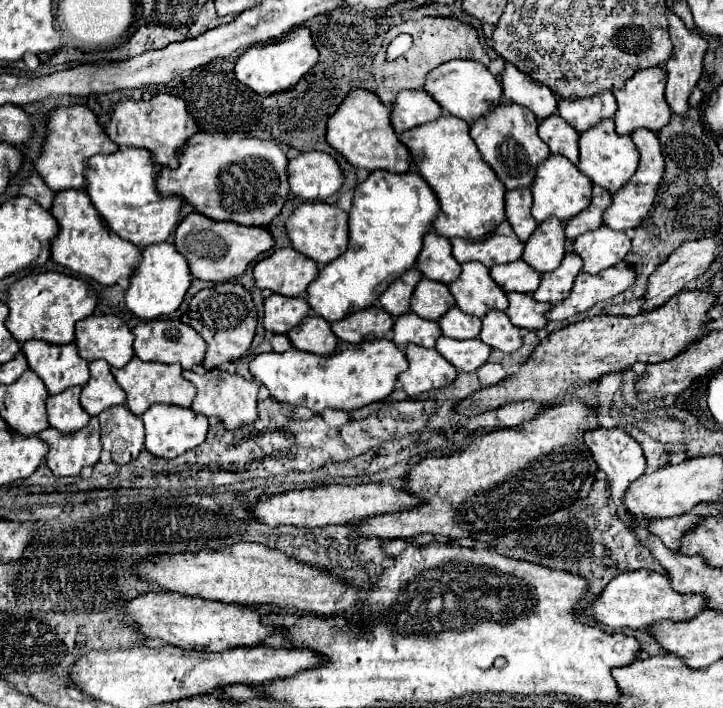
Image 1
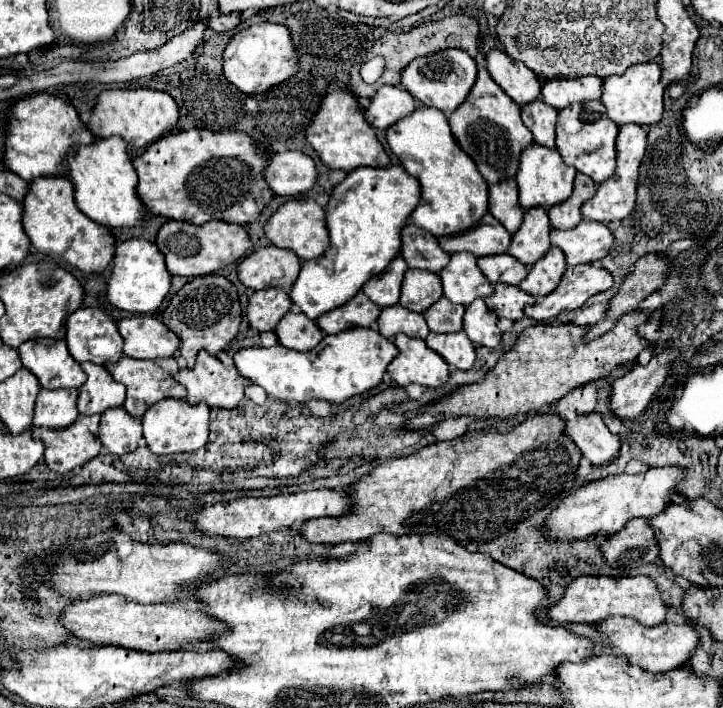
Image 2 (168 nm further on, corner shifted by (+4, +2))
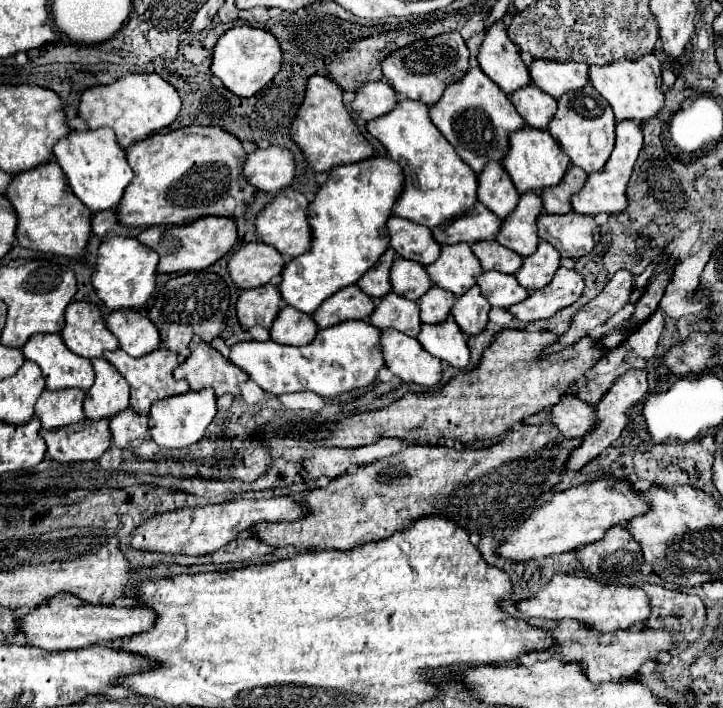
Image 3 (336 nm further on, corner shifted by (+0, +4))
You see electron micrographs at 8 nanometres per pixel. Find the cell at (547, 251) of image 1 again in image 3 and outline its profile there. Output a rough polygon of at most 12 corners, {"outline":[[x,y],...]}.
{"outline":[[520,195],[502,221],[496,241],[520,257],[538,245],[536,219],[542,199]]}

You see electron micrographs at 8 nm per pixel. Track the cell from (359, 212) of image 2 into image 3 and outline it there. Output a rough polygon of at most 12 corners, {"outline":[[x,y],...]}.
{"outline":[[332,167],[306,211],[312,247],[280,273],[312,315],[388,249],[402,167]]}

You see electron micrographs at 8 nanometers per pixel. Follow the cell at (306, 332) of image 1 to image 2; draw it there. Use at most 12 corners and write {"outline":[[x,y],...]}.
{"outline":[[304,313],[276,325],[278,341],[294,351],[314,349],[324,333]]}

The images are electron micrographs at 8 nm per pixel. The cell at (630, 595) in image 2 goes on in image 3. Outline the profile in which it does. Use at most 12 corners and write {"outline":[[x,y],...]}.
{"outline":[[554,575],[520,601],[524,617],[576,619],[596,631],[650,615],[640,587]]}

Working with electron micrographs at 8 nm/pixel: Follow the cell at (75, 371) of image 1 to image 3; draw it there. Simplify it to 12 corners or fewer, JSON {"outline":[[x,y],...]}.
{"outline":[[38,333],[22,349],[46,389],[94,383],[92,363],[60,335]]}

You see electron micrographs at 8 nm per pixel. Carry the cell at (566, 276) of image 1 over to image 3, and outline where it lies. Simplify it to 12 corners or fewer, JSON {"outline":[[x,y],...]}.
{"outline":[[540,241],[514,277],[532,291],[552,281],[560,253]]}

